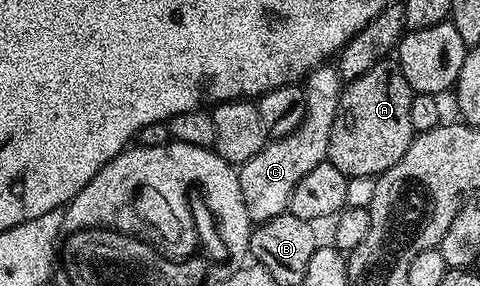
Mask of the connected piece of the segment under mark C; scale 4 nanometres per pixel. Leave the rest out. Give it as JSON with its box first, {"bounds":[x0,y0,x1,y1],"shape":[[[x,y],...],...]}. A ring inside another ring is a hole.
{"bounds":[239,64,342,224],"shape":[[[332,64],[317,65],[316,69],[308,71],[302,85],[306,96],[306,116],[302,120],[302,124],[298,124],[298,128],[284,138],[273,138],[265,141],[264,147],[249,162],[243,163],[239,167],[242,200],[246,200],[246,212],[253,224],[265,222],[274,216],[285,213],[294,188],[298,188],[298,180],[302,180],[302,176],[306,176],[306,172],[318,168],[318,164],[322,164],[327,159],[330,148],[330,128],[334,128],[334,116],[338,116],[338,104],[342,89],[339,69]]]}

